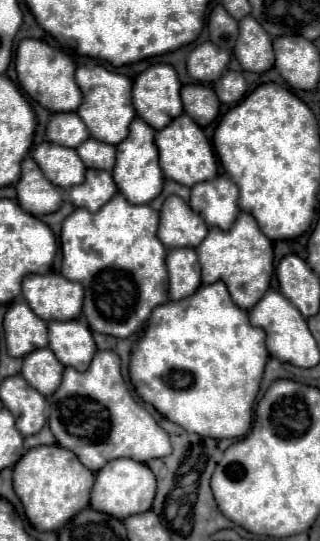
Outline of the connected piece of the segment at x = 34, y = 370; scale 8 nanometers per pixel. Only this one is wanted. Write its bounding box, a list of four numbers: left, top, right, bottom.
[21,347,63,395]

